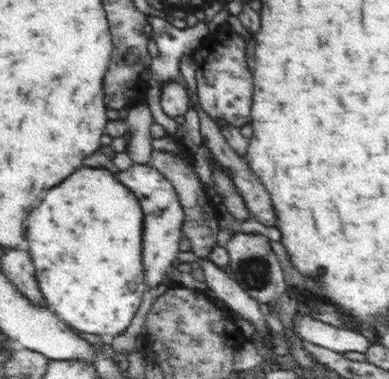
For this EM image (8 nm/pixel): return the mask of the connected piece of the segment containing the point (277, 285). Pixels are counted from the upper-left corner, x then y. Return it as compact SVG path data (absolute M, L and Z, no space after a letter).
M236 232L230 241L226 243L226 247L230 263L224 267L228 275L236 280L250 297L258 300L260 303L274 305L274 315L268 315L266 322L272 331L277 332L285 338L285 330L283 324L278 320L278 299L282 297L282 293L286 291L286 281L284 280L284 271L280 266L280 261L272 248L270 247L270 239L262 234Z

